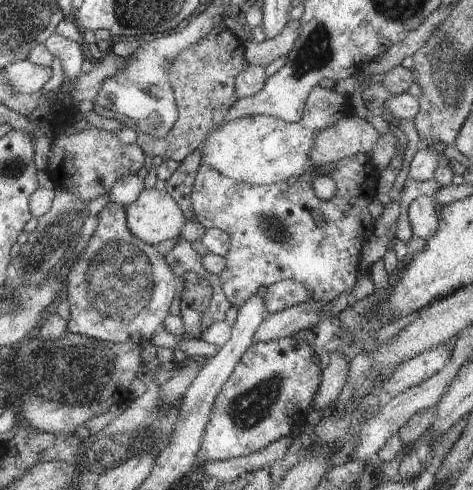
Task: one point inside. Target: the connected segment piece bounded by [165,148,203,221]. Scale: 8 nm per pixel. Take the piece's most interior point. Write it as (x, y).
(180, 185)

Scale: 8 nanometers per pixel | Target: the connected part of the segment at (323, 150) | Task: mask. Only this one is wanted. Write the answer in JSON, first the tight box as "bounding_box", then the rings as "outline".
{"bounding_box":[310,114,380,166],"outline":[[[350,114],[318,133],[310,158],[315,166],[325,166],[355,154],[368,155],[380,133],[370,121]]]}

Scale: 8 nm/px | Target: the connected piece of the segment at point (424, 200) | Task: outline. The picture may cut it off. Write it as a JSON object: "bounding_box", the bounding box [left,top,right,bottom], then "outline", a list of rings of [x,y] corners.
{"bounding_box":[408,195,440,241],"outline":[[[427,195],[416,197],[408,208],[408,216],[414,236],[420,236],[427,241],[437,233],[440,207],[433,197]]]}

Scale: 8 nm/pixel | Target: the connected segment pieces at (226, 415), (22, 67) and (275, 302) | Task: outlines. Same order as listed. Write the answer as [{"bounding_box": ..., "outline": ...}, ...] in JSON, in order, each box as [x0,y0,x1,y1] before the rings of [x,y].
[{"bounding_box":[198,336,323,461],"outline":[[[294,336],[268,342],[253,342],[240,359],[234,372],[221,386],[213,404],[213,412],[203,434],[198,460],[222,461],[234,456],[248,456],[257,450],[266,449],[279,438],[290,437],[292,428],[306,422],[306,414],[312,410],[315,394],[319,390],[323,370],[318,366],[319,358],[314,358],[309,344]]]},{"bounding_box":[5,61,52,93],"outline":[[[16,61],[5,68],[8,84],[17,93],[35,93],[40,91],[52,76],[52,67],[33,65],[30,61]]]},{"bounding_box":[262,280,312,315],"outline":[[[282,280],[268,285],[262,296],[265,309],[270,315],[312,299],[311,292],[302,283],[293,280]]]}]

